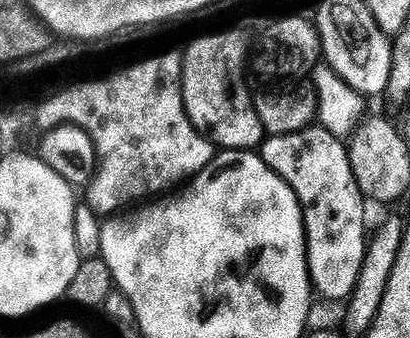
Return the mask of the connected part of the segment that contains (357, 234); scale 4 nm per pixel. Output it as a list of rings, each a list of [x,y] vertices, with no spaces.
[[[312,125],[303,131],[264,138],[261,154],[269,169],[276,171],[291,186],[302,204],[303,229],[307,232],[307,267],[311,271],[314,290],[318,294],[320,291],[327,299],[350,300],[358,288],[359,280],[363,277],[363,266],[367,261],[369,230],[367,231],[368,204],[354,179],[344,140],[338,139],[321,125]]]

